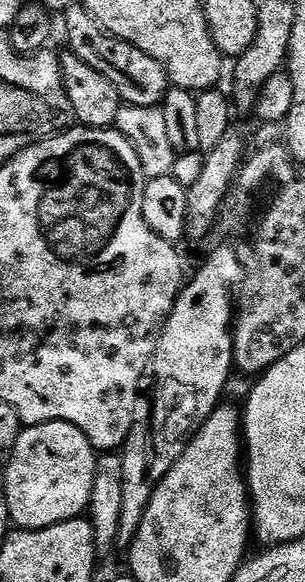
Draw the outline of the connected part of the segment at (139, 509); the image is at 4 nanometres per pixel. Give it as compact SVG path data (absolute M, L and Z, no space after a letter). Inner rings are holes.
M219 246L212 252L208 258L207 263L200 268L195 274L195 279L188 281L183 289L179 291L179 298L175 301L175 307L171 309L170 316L167 317L167 322L163 326L163 331L159 337L159 343L155 349L155 356L153 359L153 378L155 374L155 407L151 410L151 451L148 452L148 462L143 462L139 466L139 471L136 474L128 473L123 479L123 487L125 488L125 497L121 500L121 524L119 525L119 541L118 545L123 548L130 547L131 542L137 536L137 530L141 528L141 520L145 516L145 508L149 504L149 500L153 496L153 492L157 488L157 484L161 484L161 480L169 472L169 468L173 468L173 464L177 464L177 460L185 452L187 445L195 439L195 433L198 432L205 424L205 420L211 413L214 412L215 407L220 405L223 394L223 389L227 386L227 381L233 375L233 363L235 360L235 344L233 341L232 326L233 326L233 283L236 281L237 275L241 270L241 258L231 246Z

